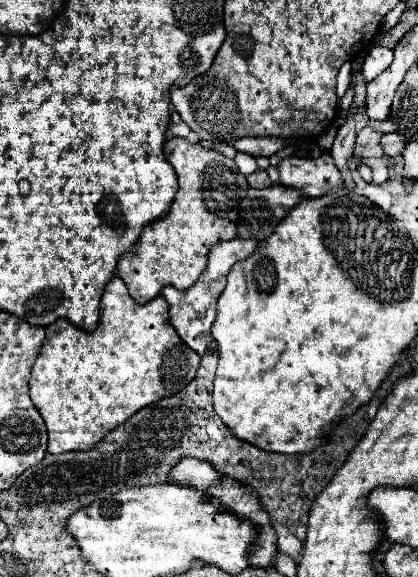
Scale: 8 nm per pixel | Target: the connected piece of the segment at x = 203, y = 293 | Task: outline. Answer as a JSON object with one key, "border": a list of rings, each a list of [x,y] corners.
{"border":[[[235,238],[235,240],[229,240],[229,242],[219,242],[219,246],[215,246],[211,252],[209,252],[209,264],[205,268],[205,272],[199,276],[199,280],[187,288],[187,290],[175,290],[173,286],[167,286],[163,290],[163,298],[169,302],[169,308],[171,308],[171,322],[173,322],[173,328],[177,330],[177,334],[181,336],[181,340],[191,348],[195,350],[199,356],[207,354],[213,346],[213,336],[211,336],[211,326],[215,322],[215,304],[217,304],[217,298],[221,296],[223,288],[225,288],[225,278],[229,274],[229,270],[233,268],[235,262],[247,258],[257,246],[257,240],[243,240],[243,238]]]}

